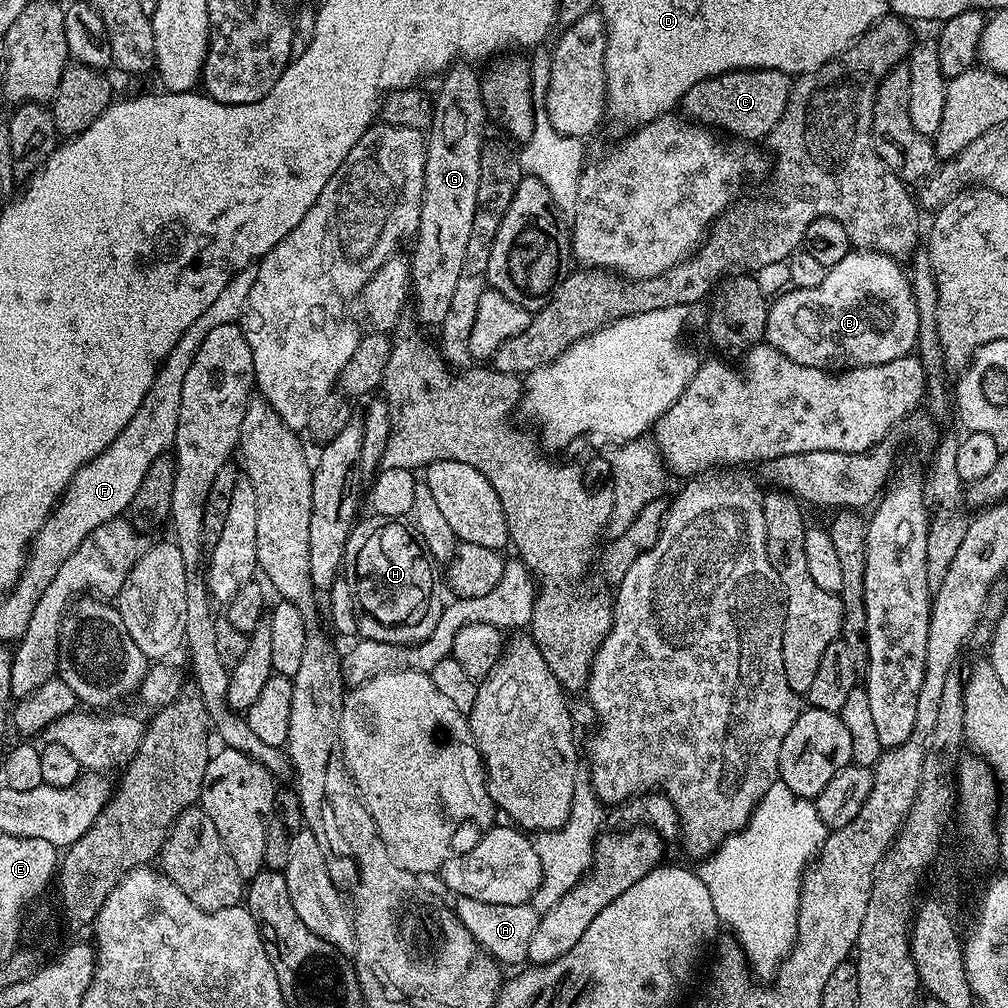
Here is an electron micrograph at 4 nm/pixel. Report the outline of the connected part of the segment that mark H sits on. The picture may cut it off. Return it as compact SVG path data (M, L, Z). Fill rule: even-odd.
M391 516L369 517L353 524L346 542L346 553L356 552L354 587L359 635L374 642L420 645L434 630L438 615L435 607L424 608L432 596L433 561L426 555L420 533L411 523Z

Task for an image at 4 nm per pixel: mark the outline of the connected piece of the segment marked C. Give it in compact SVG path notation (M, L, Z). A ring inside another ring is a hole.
M743 68L698 82L684 95L682 112L687 119L713 130L723 130L729 137L745 142L763 141L782 118L791 93L792 81L780 76L780 70Z

